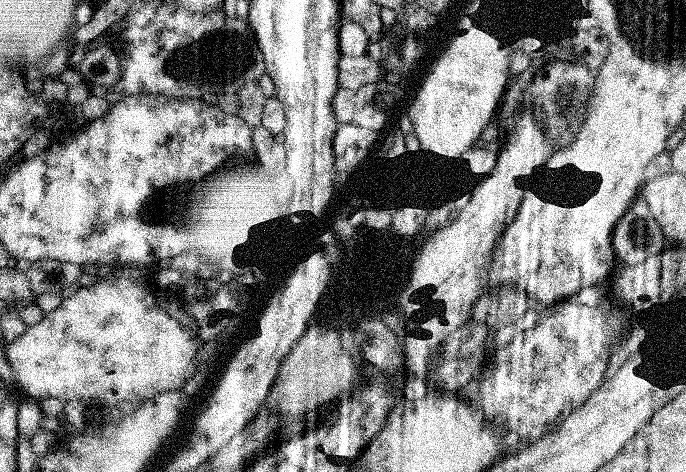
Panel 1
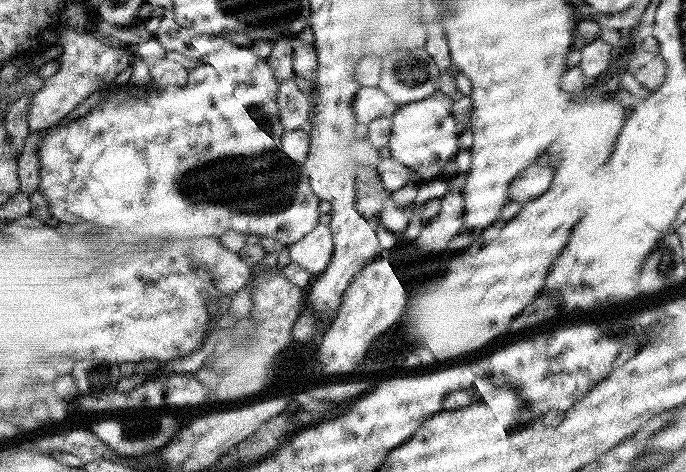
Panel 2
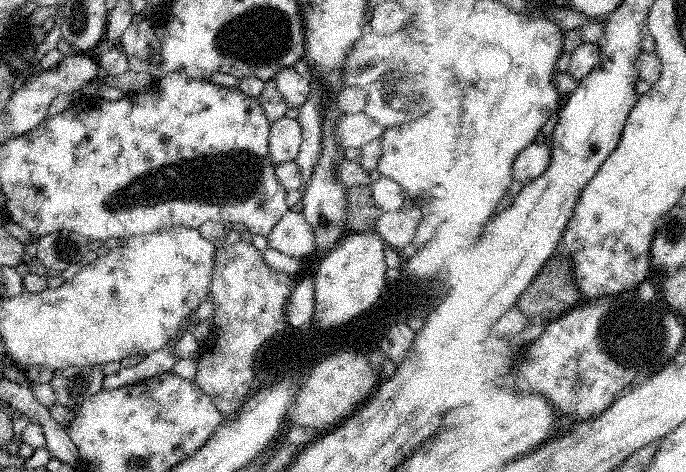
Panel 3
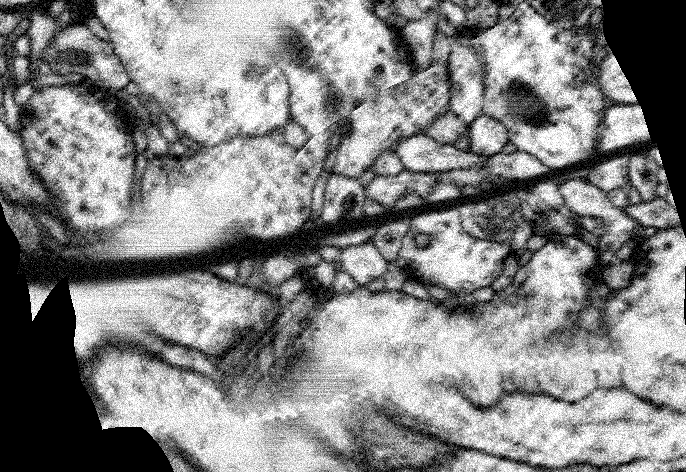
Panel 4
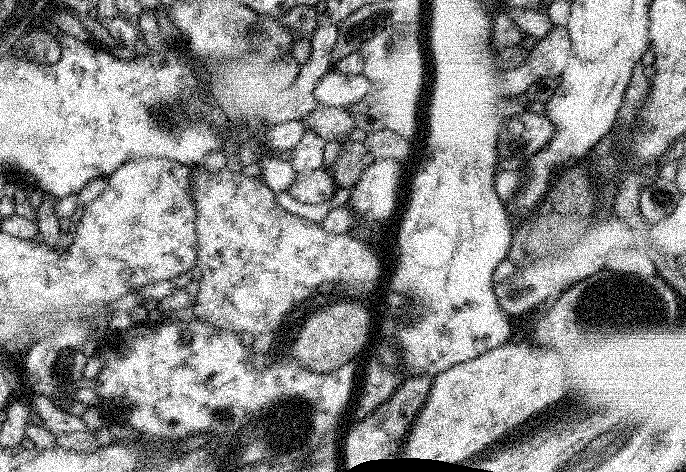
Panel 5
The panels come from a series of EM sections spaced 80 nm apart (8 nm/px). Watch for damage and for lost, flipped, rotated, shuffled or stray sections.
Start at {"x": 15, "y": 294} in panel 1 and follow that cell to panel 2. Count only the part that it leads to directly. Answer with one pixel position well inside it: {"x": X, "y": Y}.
{"x": 33, "y": 233}

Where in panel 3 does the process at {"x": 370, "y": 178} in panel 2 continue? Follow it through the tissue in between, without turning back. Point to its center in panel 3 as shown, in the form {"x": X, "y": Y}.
{"x": 363, "y": 213}

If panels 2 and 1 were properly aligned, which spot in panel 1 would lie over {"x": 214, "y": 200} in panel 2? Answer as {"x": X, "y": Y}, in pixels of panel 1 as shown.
{"x": 168, "y": 223}

